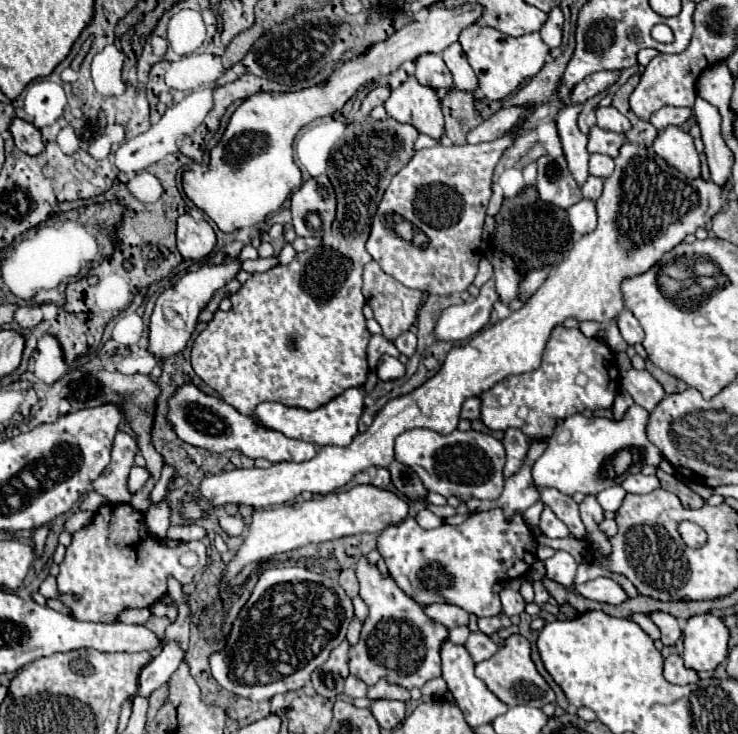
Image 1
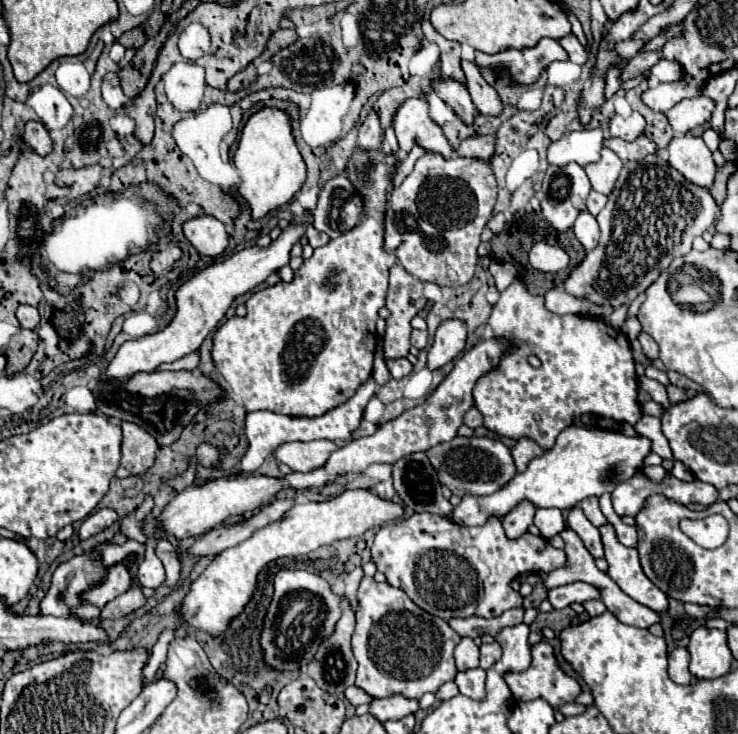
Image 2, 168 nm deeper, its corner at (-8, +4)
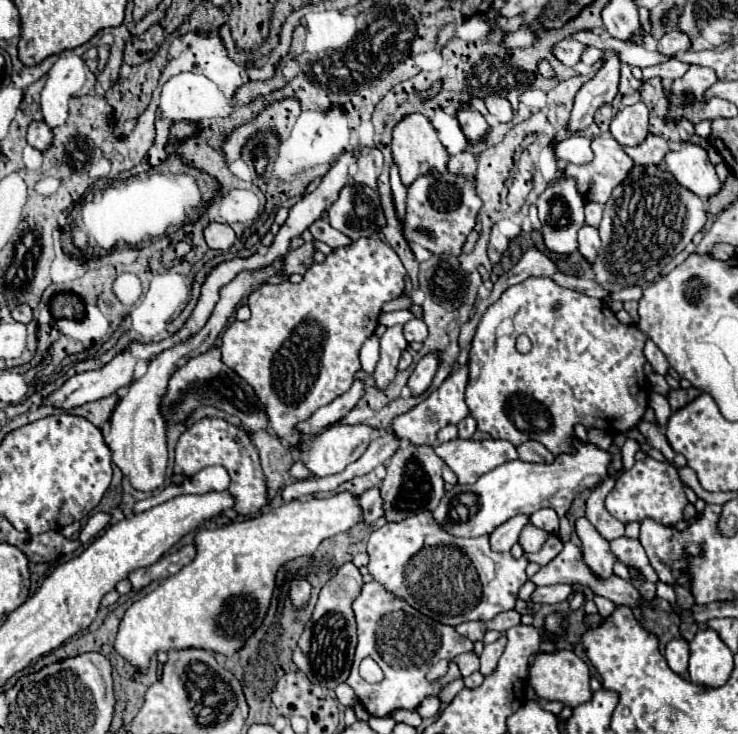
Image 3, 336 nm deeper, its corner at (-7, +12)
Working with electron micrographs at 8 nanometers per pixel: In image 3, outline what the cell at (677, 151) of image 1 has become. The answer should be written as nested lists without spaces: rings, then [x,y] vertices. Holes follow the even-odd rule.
[[[682,142],[678,150],[670,150],[666,154],[666,168],[674,174],[674,178],[696,192],[700,198],[708,198],[720,190],[720,180],[716,176],[714,164],[708,158],[708,152],[694,142]]]

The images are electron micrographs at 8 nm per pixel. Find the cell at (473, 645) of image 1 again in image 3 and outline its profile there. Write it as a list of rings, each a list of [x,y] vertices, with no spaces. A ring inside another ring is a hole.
[[[500,636],[496,642],[484,646],[484,650],[482,650],[482,654],[480,654],[480,672],[482,672],[484,676],[488,676],[488,674],[492,672],[492,668],[496,668],[498,658],[502,656],[504,644],[506,644],[506,636]]]

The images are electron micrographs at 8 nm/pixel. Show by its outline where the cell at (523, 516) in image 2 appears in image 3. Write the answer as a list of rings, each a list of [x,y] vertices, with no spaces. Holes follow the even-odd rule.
[[[520,514],[520,516],[514,516],[512,520],[506,520],[504,524],[500,524],[492,534],[490,534],[490,544],[492,544],[492,550],[496,552],[506,552],[510,550],[518,538],[520,538],[520,532],[524,530],[524,526],[530,522],[530,518],[526,514]]]

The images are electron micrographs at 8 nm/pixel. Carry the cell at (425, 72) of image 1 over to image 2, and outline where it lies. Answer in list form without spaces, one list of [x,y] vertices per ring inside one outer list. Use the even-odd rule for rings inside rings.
[[[441,78],[441,80],[435,80],[433,82],[433,90],[437,92],[437,96],[441,100],[445,100],[453,112],[467,124],[467,126],[473,126],[475,122],[475,116],[477,116],[477,108],[473,108],[473,100],[467,92],[467,88],[457,82],[457,80],[451,80],[451,78]]]

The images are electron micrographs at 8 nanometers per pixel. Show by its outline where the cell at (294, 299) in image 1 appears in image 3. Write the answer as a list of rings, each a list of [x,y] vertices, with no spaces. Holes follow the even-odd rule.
[[[372,236],[358,238],[348,246],[334,248],[326,254],[322,264],[314,262],[308,266],[300,284],[282,282],[256,288],[248,296],[248,306],[252,310],[250,320],[236,320],[222,332],[222,362],[254,388],[254,394],[266,408],[270,430],[290,442],[292,448],[302,436],[300,432],[292,432],[292,428],[350,390],[360,370],[360,348],[378,328],[378,316],[384,302],[402,294],[404,276],[406,270],[398,254],[384,240]]]

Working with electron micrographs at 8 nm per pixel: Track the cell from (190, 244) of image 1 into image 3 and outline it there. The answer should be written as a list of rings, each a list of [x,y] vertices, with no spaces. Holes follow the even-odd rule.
[[[210,222],[204,228],[204,238],[206,238],[208,248],[212,248],[212,250],[228,250],[234,244],[236,234],[234,234],[234,230],[228,224]]]

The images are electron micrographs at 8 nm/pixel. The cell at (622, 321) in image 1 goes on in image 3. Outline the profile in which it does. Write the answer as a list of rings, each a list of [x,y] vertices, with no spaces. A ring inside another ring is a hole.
[[[648,338],[646,340],[646,346],[644,346],[644,356],[646,356],[646,360],[652,364],[652,368],[654,368],[654,372],[658,372],[658,374],[666,374],[668,372],[668,362],[666,362],[666,356],[660,352],[660,348]]]

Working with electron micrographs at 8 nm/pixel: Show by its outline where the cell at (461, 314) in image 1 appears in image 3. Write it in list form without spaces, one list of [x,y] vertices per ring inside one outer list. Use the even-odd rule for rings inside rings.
[[[432,350],[432,352],[424,354],[424,356],[420,358],[420,362],[416,364],[416,368],[414,368],[414,372],[412,372],[410,380],[408,380],[414,396],[422,394],[422,392],[430,386],[434,374],[436,374],[436,370],[438,370],[438,364],[440,364],[440,354],[442,354],[440,350]]]

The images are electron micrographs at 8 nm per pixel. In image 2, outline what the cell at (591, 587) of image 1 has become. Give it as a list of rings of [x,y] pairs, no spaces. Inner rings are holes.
[[[575,582],[575,584],[567,584],[567,586],[549,590],[549,602],[557,610],[567,608],[571,604],[583,604],[587,600],[597,600],[597,598],[599,598],[599,590],[585,582]]]

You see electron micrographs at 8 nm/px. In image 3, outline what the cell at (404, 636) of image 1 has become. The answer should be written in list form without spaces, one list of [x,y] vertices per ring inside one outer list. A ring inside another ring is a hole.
[[[366,582],[362,586],[360,596],[354,600],[354,616],[358,624],[358,646],[356,658],[352,664],[352,672],[348,676],[348,684],[354,688],[356,696],[364,704],[364,708],[372,716],[388,716],[398,708],[414,710],[418,704],[432,694],[438,694],[448,682],[460,678],[458,666],[452,662],[454,656],[472,650],[472,640],[462,638],[452,626],[440,624],[416,608],[412,608],[406,600],[394,596],[378,582]],[[362,658],[372,658],[384,670],[384,680],[378,684],[368,684],[358,674],[358,664]],[[440,660],[450,660],[446,676],[438,682],[428,682],[426,674],[430,666]]]

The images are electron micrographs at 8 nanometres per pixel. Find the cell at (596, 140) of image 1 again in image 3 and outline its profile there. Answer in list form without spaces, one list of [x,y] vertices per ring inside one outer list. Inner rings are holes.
[[[648,134],[646,140],[638,146],[624,146],[622,148],[636,164],[660,164],[664,154],[670,150],[668,142],[662,136]]]

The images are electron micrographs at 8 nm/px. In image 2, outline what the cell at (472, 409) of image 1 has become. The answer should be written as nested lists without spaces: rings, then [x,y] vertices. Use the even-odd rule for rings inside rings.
[[[473,406],[467,414],[465,414],[465,420],[463,420],[463,424],[467,424],[471,430],[475,430],[477,426],[481,426],[483,424],[483,416],[481,416],[481,412]]]

